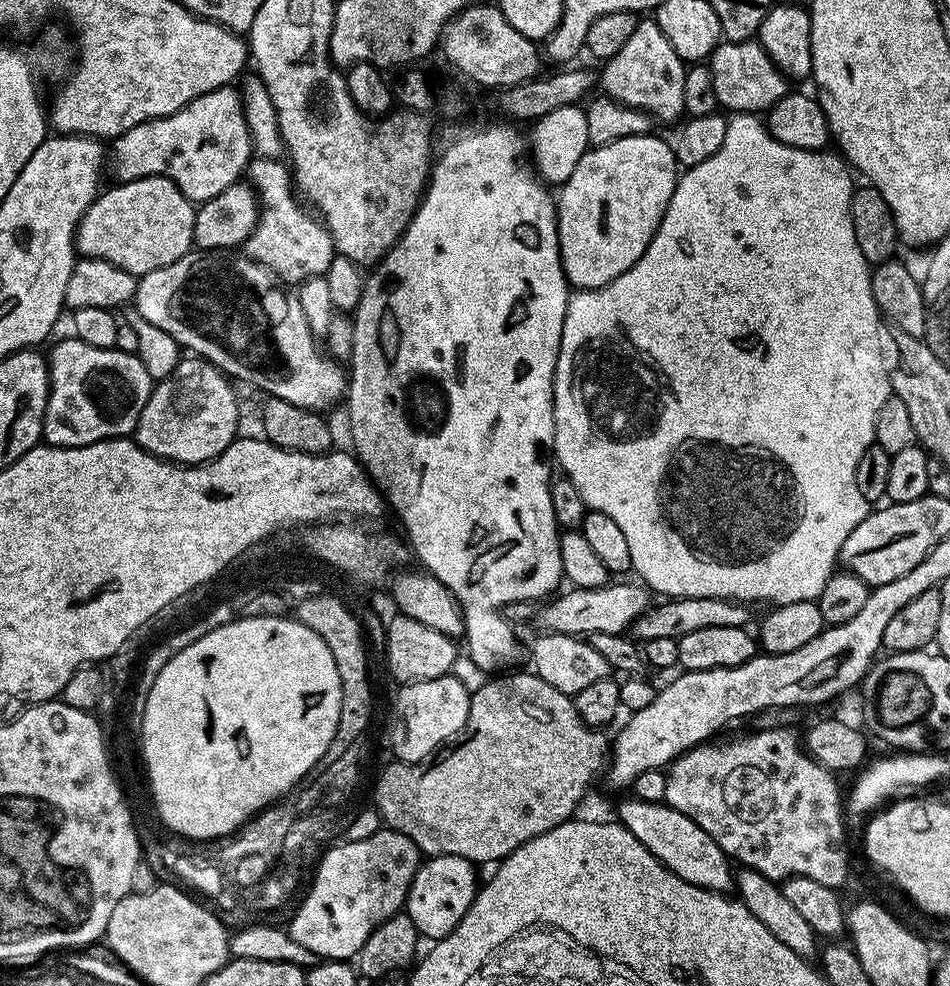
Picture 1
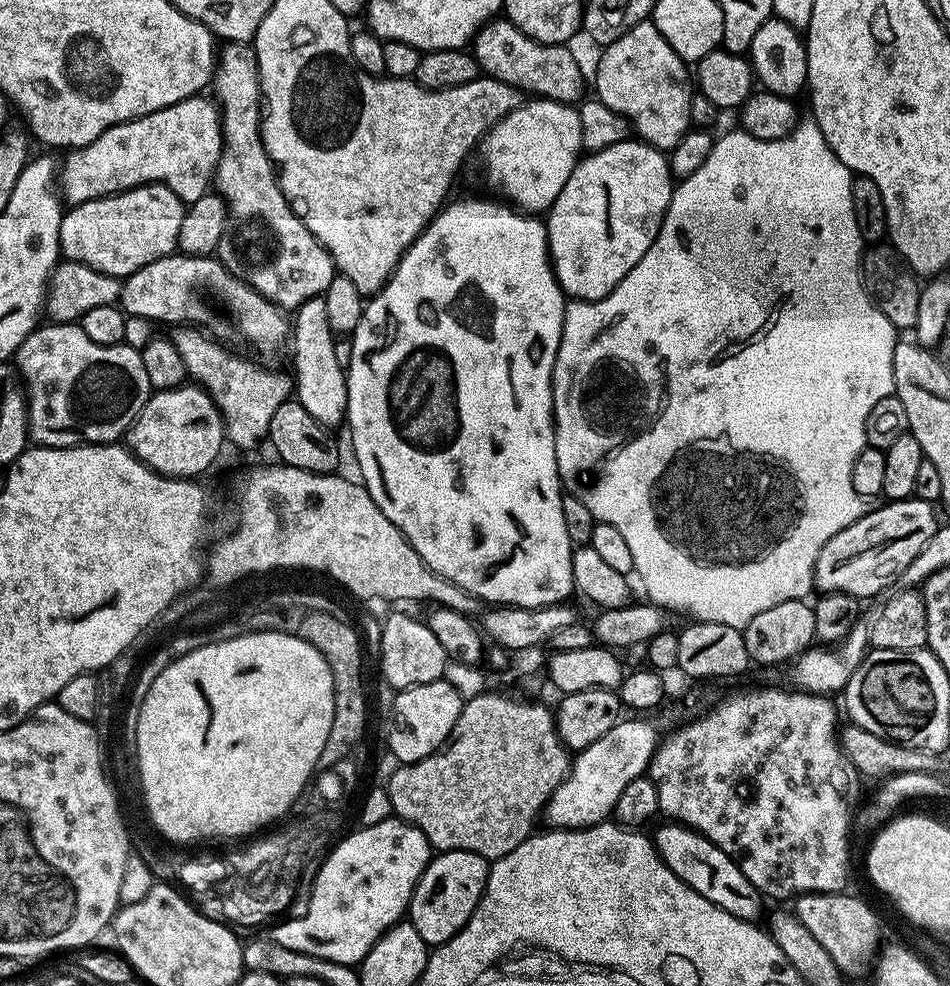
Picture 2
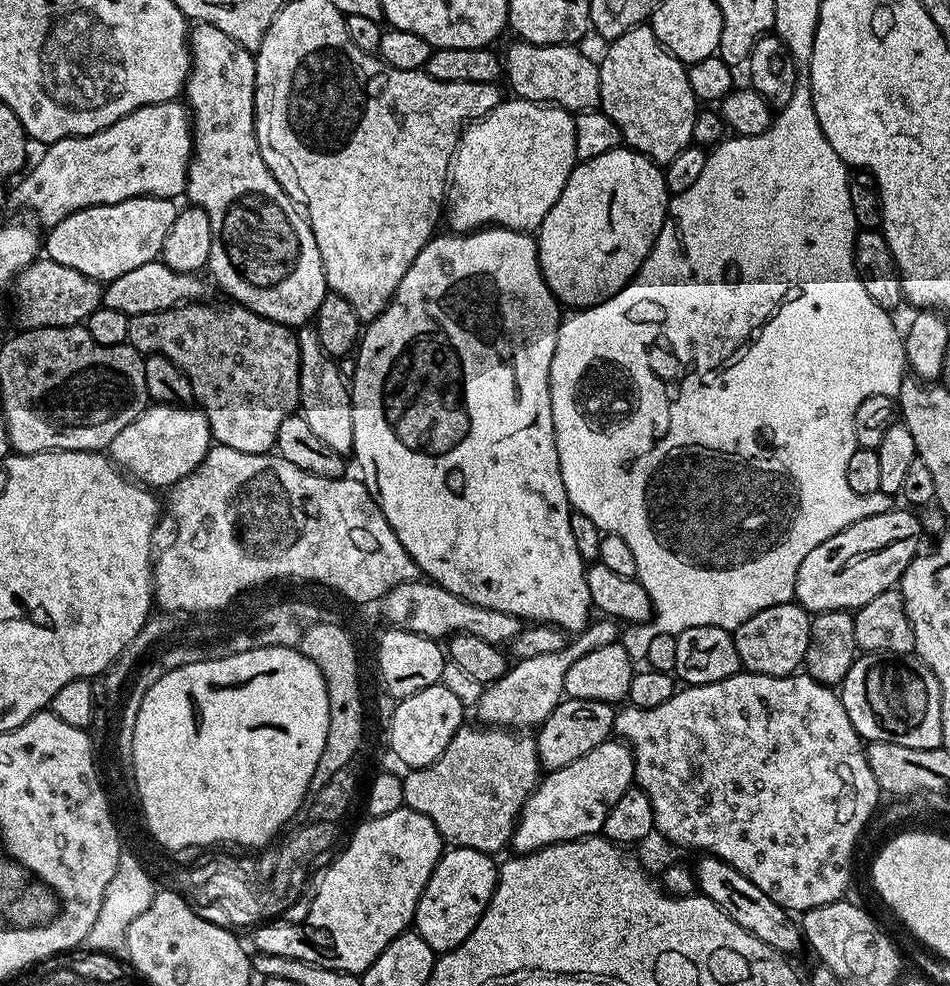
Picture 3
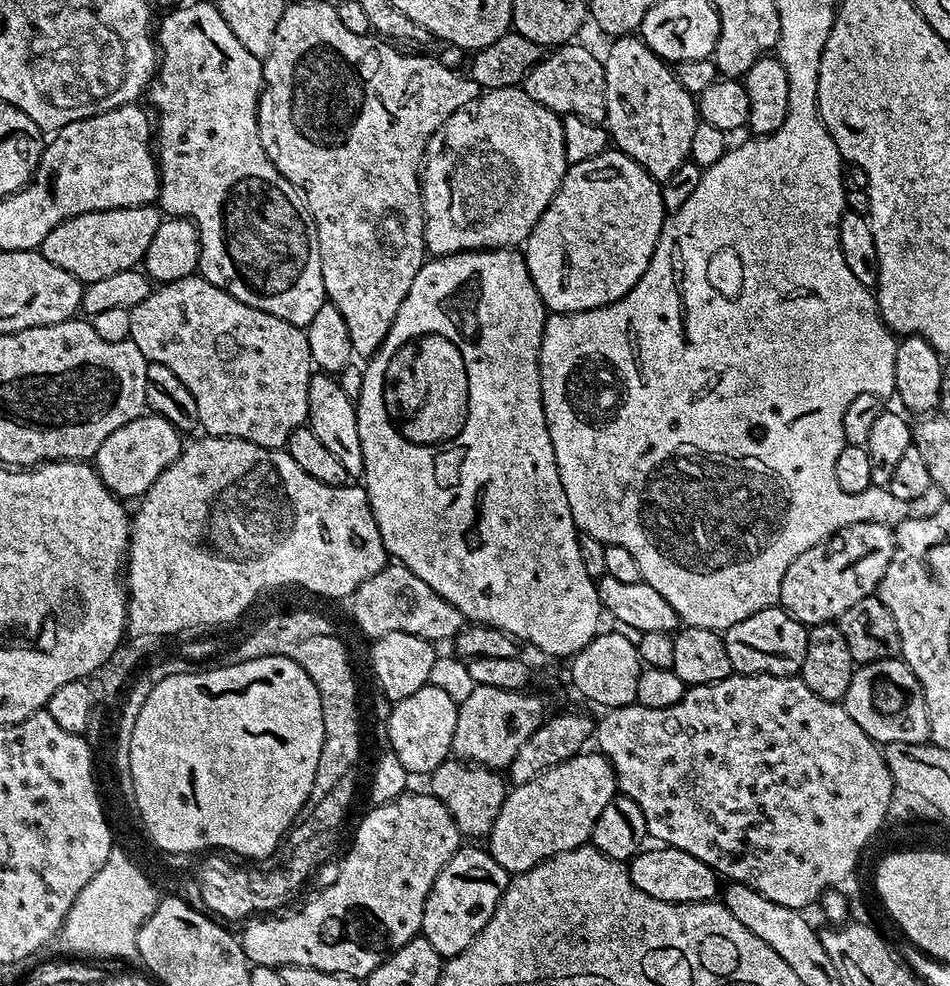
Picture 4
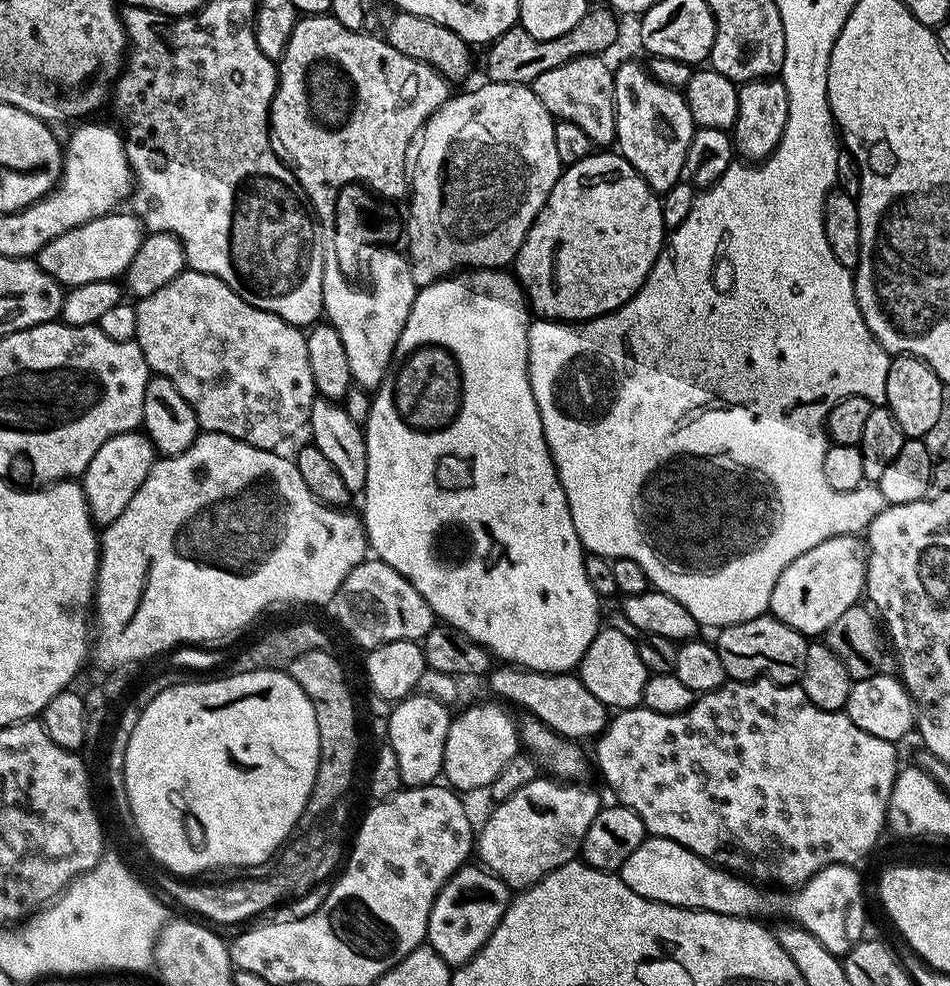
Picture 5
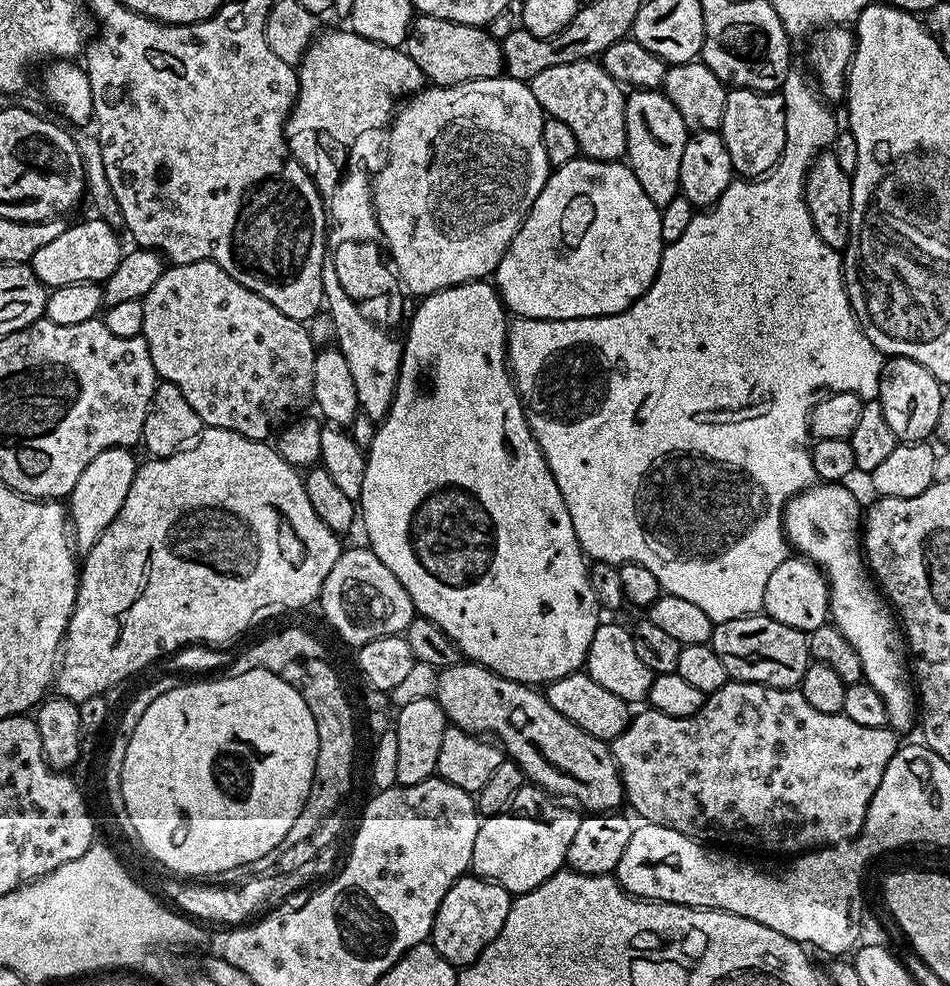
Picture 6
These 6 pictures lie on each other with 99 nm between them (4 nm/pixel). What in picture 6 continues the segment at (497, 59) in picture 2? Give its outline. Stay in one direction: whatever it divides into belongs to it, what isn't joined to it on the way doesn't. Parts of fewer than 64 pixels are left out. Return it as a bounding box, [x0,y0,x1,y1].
[530,59,627,162]

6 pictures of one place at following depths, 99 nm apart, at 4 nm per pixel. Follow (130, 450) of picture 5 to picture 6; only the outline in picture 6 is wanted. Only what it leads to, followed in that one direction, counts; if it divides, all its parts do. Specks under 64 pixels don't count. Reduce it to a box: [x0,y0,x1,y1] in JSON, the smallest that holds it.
[66,448,138,554]

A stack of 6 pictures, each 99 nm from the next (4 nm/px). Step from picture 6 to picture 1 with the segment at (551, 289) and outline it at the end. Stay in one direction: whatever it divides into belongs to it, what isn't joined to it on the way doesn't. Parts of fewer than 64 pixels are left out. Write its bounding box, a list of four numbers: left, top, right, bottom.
[556,134,678,290]

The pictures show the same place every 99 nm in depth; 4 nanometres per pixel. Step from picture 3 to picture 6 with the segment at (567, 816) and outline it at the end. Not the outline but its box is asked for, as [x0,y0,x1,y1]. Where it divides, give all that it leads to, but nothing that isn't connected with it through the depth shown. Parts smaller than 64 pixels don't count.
[471,786,581,894]

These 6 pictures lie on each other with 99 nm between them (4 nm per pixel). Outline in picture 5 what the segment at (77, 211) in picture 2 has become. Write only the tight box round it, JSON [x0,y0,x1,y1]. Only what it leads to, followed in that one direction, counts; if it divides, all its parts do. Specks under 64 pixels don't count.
[34,210,145,289]

